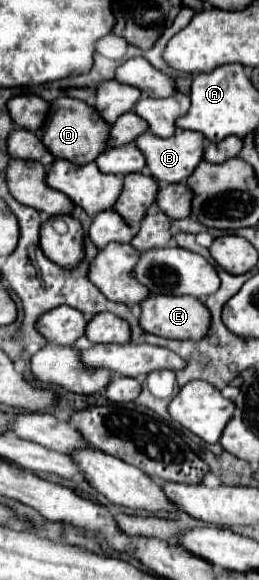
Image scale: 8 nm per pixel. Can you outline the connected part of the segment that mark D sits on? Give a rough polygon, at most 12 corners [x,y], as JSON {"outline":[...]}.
{"outline":[[57,98],[41,140],[81,166],[107,150],[109,128],[75,98]]}

